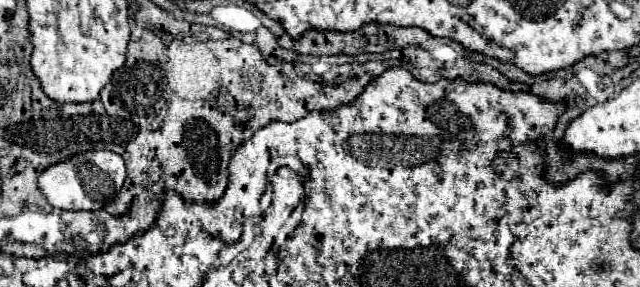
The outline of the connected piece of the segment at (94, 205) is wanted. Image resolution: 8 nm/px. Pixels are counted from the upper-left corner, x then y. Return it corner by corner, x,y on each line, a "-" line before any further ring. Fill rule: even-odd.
110,151
78,153
66,163
57,163
44,170
38,182
45,182
45,197
54,208
61,210
96,211
104,209
120,193
126,181
124,159

